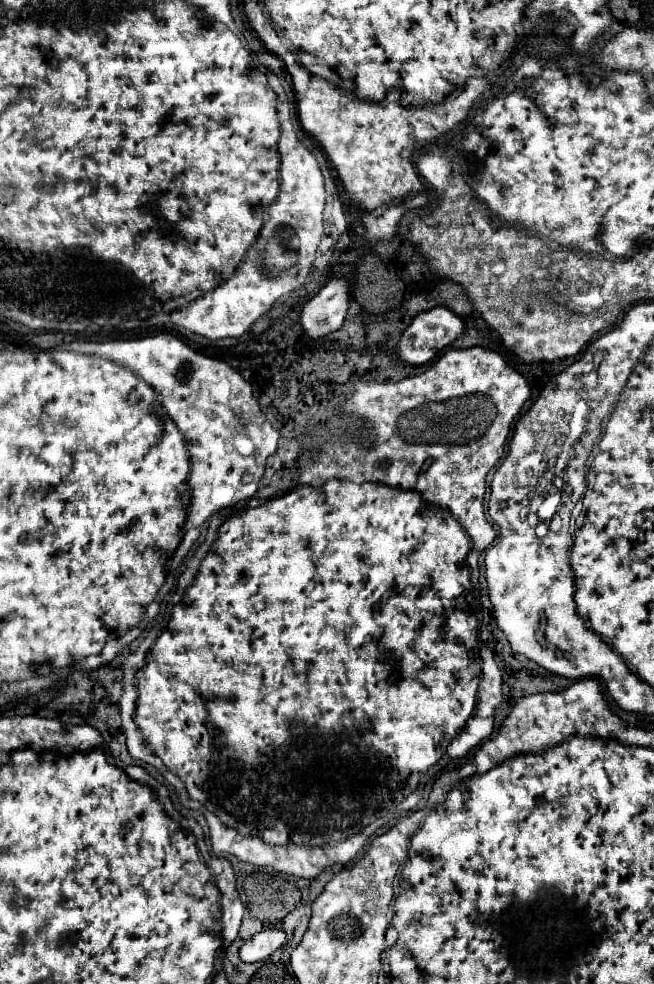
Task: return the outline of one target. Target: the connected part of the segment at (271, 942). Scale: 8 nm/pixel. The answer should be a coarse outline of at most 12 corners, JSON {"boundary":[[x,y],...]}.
{"boundary":[[262,930],[242,942],[242,962],[260,962],[286,940],[284,930]]}

